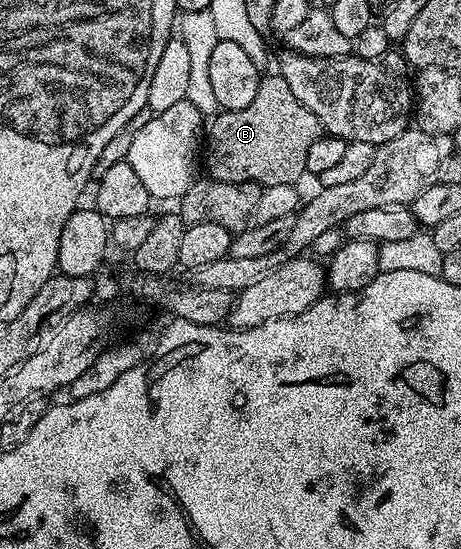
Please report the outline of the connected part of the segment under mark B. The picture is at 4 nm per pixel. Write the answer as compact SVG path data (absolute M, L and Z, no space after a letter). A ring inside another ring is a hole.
M280 75L262 76L259 83L259 91L255 91L255 99L247 103L239 111L230 109L218 112L208 122L207 136L203 141L203 165L209 168L208 176L215 181L223 183L255 183L262 187L267 185L297 185L300 177L306 176L305 168L307 167L307 150L311 148L311 143L322 136L323 130L321 124L291 95L291 87Z

